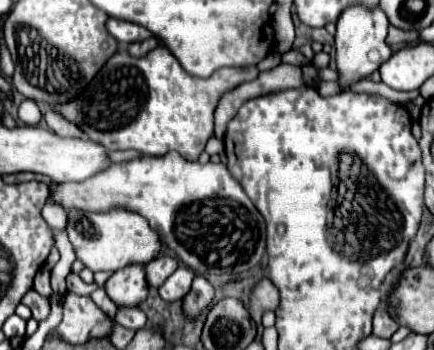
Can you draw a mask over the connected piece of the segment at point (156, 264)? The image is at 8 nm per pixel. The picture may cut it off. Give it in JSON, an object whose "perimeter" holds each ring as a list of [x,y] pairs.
{"perimeter":[[[158,256],[150,264],[146,264],[146,278],[150,286],[160,286],[174,270],[178,268],[178,260],[170,256]]]}

